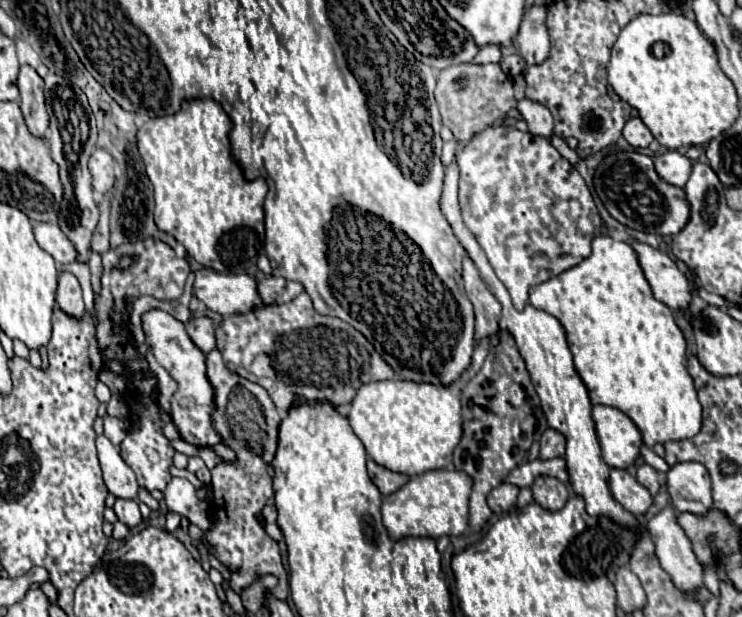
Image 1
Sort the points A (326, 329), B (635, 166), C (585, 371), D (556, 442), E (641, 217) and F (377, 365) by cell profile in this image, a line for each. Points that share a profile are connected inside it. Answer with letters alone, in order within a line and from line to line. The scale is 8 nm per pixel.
A F
B E
C
D

